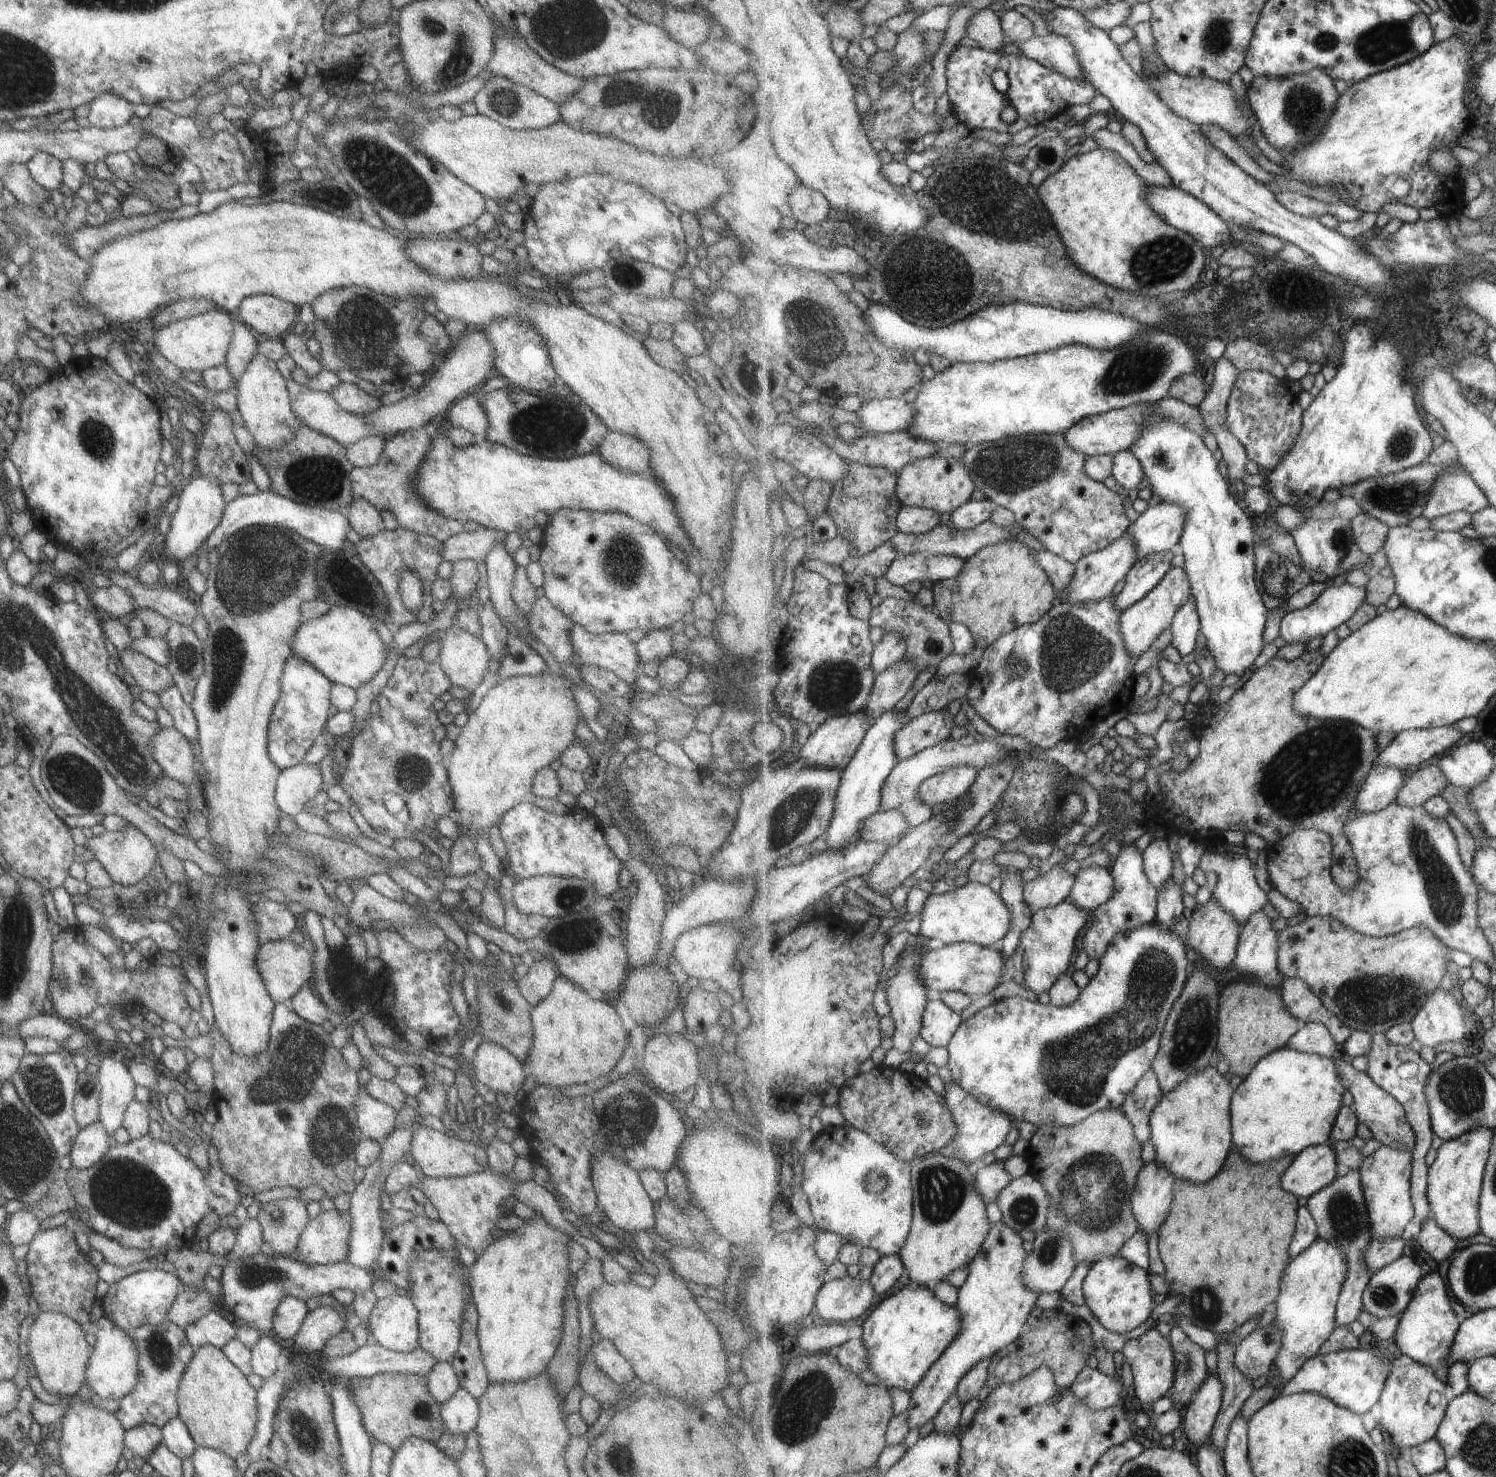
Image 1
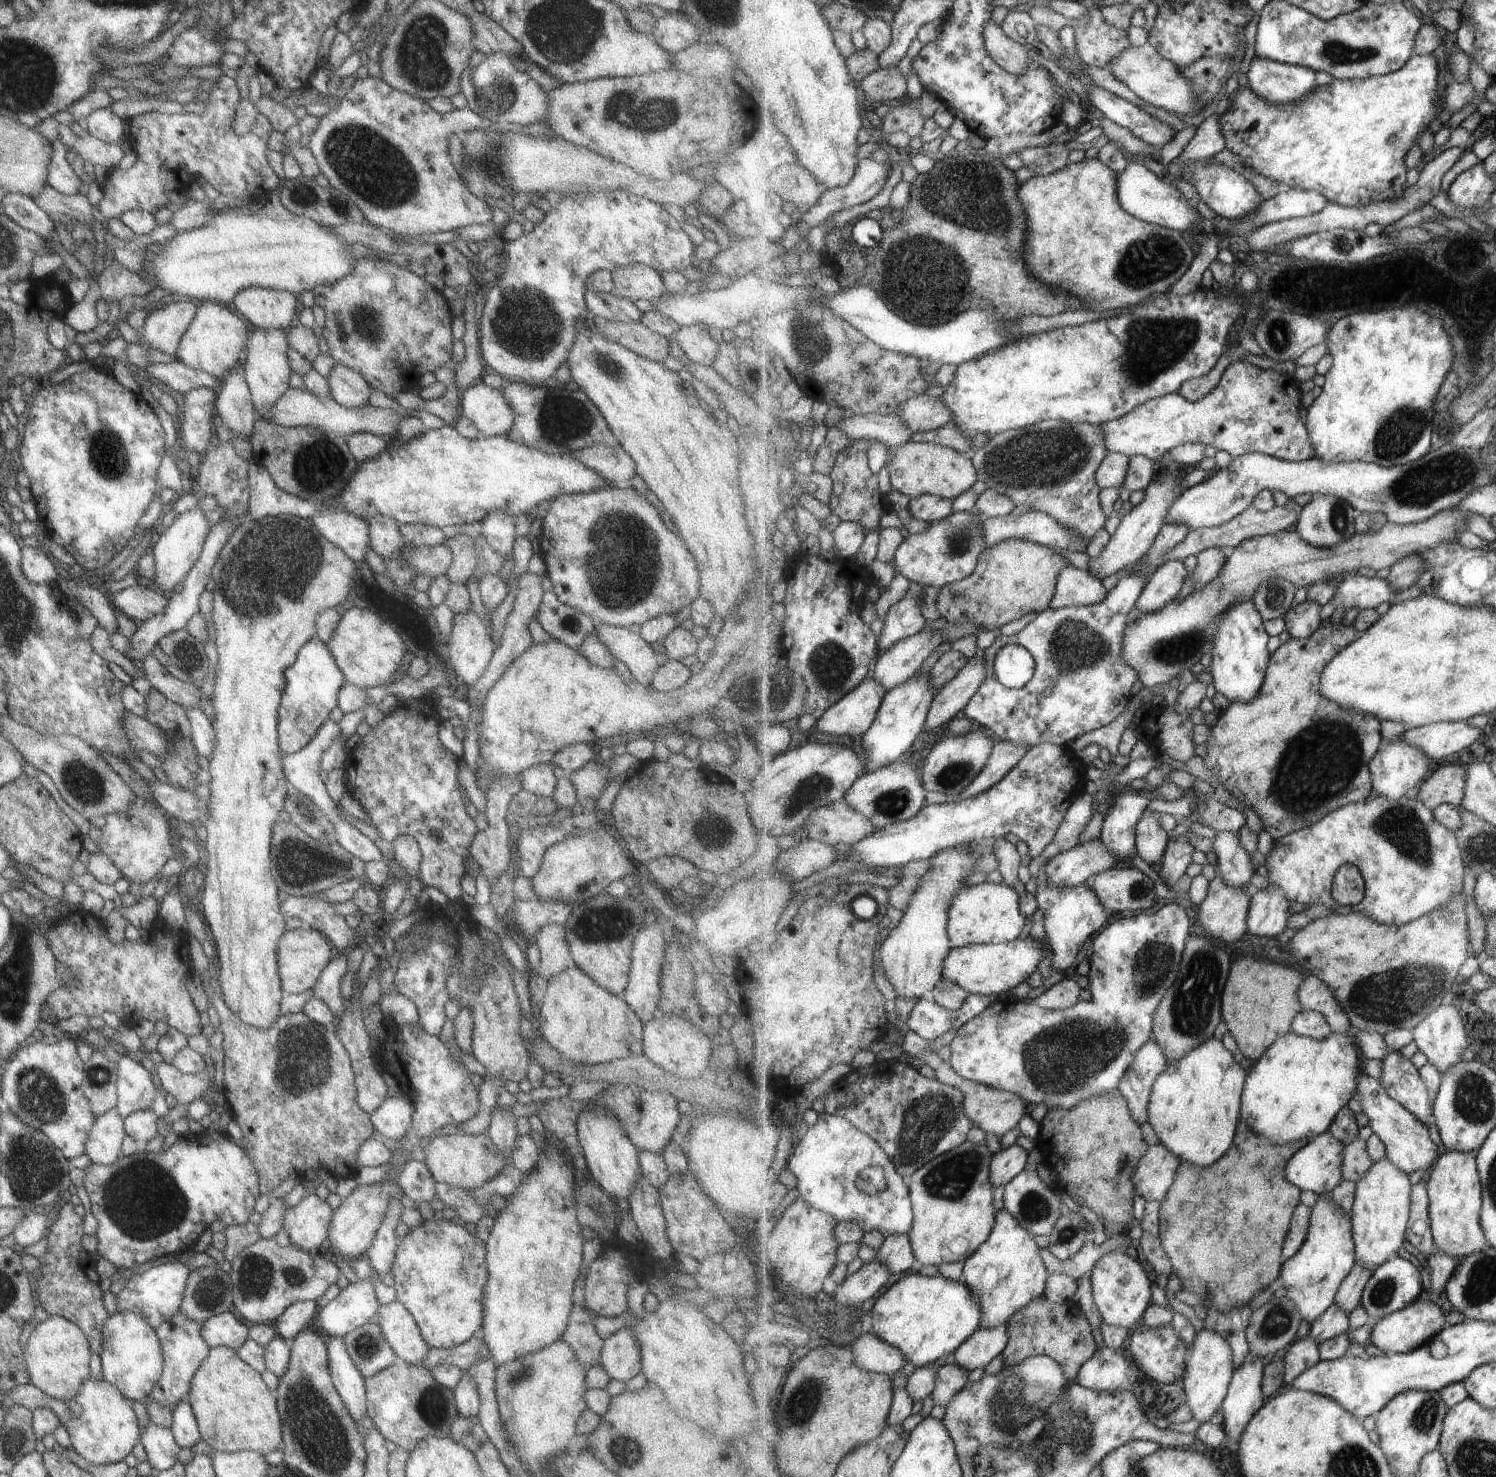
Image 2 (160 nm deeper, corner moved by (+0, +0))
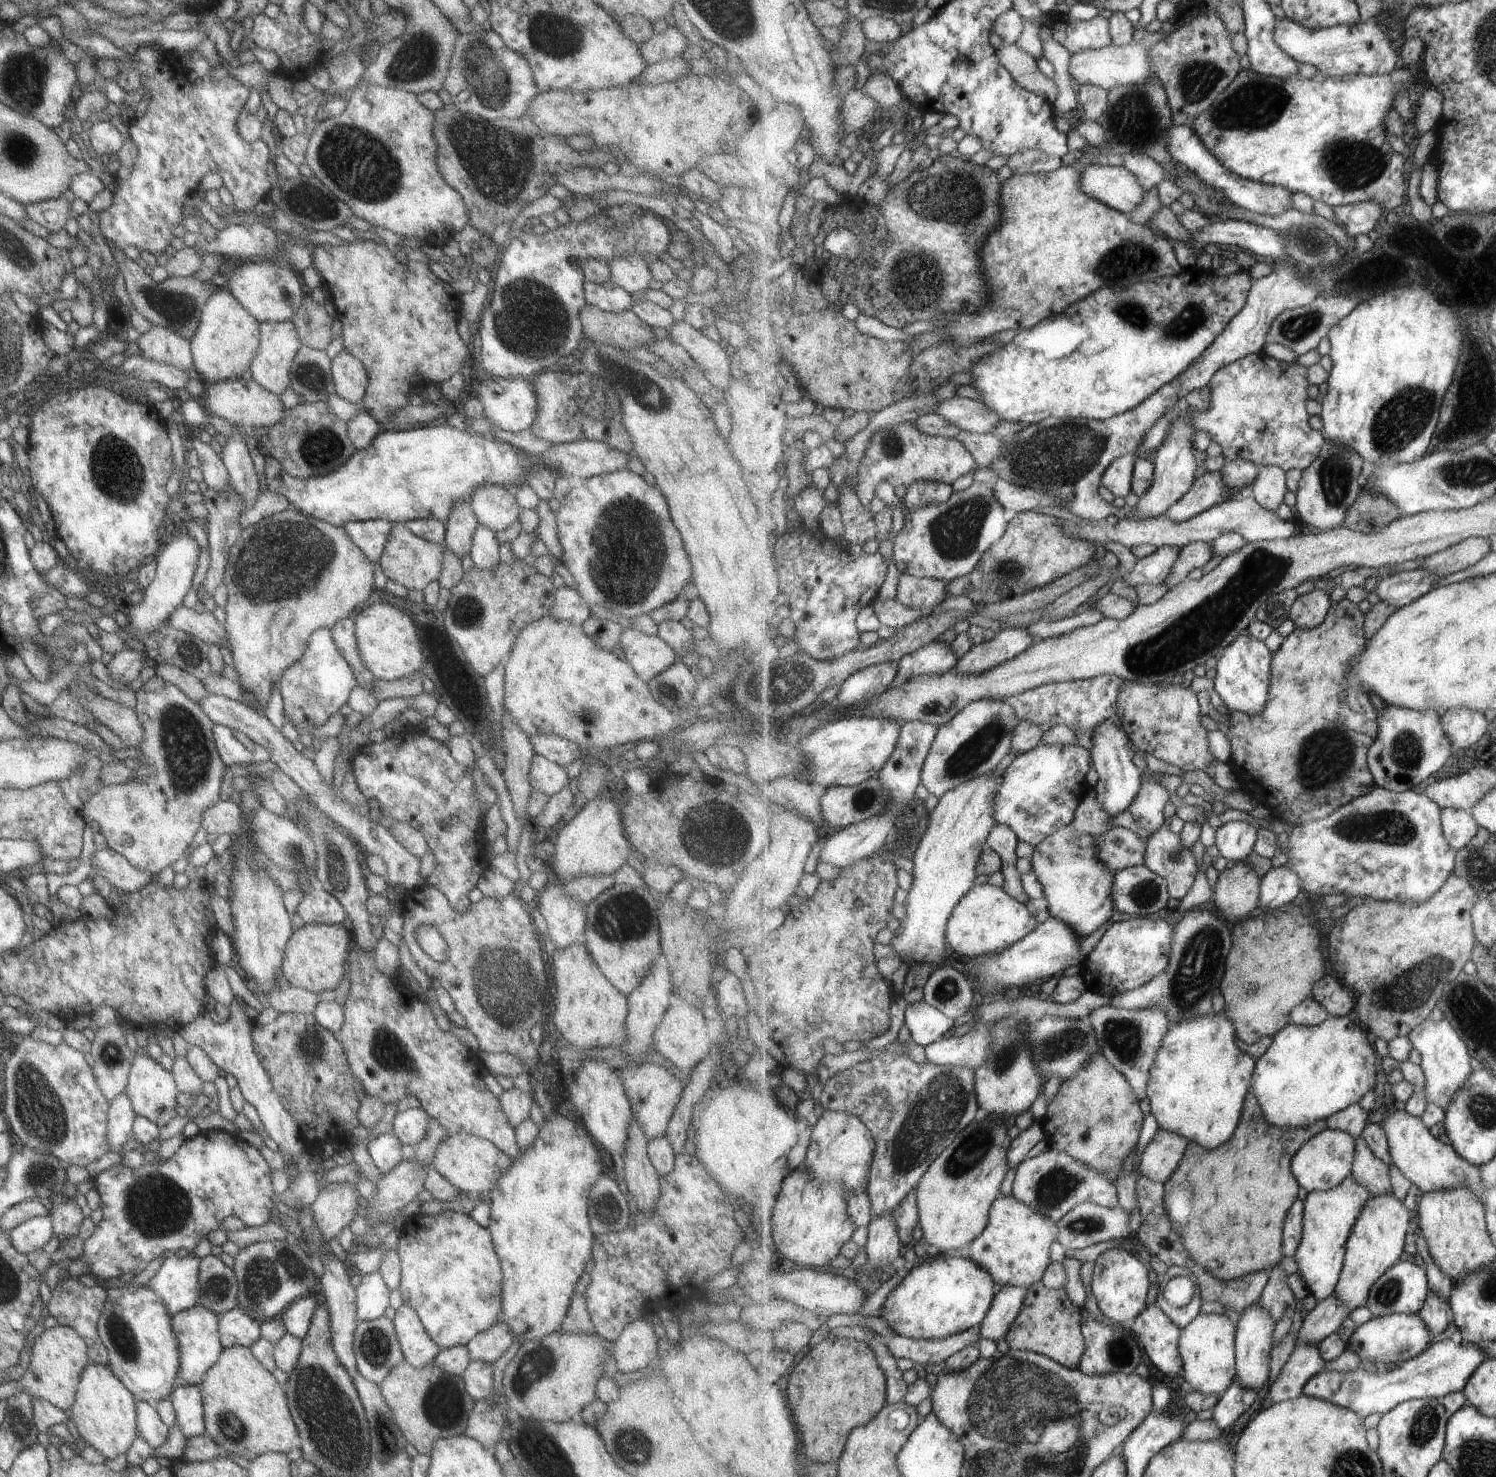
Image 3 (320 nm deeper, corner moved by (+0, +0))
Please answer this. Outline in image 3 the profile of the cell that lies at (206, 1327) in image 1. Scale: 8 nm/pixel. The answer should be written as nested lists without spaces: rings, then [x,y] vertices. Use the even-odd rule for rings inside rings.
[[[237,1307],[218,1316],[217,1328],[223,1348],[237,1345],[249,1348],[260,1337],[260,1322]]]

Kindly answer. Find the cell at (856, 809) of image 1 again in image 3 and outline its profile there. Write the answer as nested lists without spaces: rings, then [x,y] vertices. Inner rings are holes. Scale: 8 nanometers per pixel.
[[[931,641],[898,661],[897,681],[901,684],[913,677],[947,672],[958,664],[959,659],[952,644],[947,641]]]

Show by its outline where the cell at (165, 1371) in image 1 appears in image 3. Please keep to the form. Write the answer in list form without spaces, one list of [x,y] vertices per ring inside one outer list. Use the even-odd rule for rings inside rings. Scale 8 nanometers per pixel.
[[[193,1305],[184,1311],[176,1312],[171,1317],[170,1327],[177,1344],[179,1366],[174,1386],[198,1385],[205,1372],[215,1364],[224,1349],[218,1339],[218,1316],[199,1305]]]

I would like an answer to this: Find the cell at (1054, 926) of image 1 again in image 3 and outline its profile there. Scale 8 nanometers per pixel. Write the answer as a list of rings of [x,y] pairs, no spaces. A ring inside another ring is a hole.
[[[1091,787],[1081,799],[1071,824],[1039,843],[1031,856],[1034,870],[1045,894],[1048,915],[1068,922],[1084,939],[1107,920],[1113,921],[1115,873],[1098,857],[1098,839],[1112,829],[1113,815],[1102,807],[1099,793]]]

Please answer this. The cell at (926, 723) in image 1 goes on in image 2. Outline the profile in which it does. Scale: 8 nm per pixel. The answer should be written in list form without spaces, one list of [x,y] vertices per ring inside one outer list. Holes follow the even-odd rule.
[[[984,656],[972,658],[951,682],[945,683],[936,694],[923,732],[932,733],[937,731],[937,728],[945,726],[949,720],[961,717],[963,708],[969,704],[971,696],[976,694],[987,675],[988,666]]]

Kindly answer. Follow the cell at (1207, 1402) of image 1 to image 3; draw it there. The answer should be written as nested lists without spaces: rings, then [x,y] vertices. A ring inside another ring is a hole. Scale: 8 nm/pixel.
[[[1199,1313],[1188,1327],[1182,1328],[1180,1353],[1184,1360],[1182,1375],[1193,1389],[1206,1395],[1219,1395],[1228,1390],[1237,1378],[1237,1324],[1224,1314]]]

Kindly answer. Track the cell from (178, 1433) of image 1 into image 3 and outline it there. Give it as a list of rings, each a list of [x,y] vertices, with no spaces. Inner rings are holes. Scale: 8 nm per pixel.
[[[177,1385],[169,1394],[174,1410],[174,1424],[185,1439],[203,1434],[205,1428],[202,1398],[196,1386]]]

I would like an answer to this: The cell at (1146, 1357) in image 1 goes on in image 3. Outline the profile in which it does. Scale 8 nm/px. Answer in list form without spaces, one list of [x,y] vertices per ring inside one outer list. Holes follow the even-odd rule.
[[[1157,1302],[1150,1304],[1129,1326],[1142,1342],[1146,1355],[1159,1372],[1172,1377],[1182,1374],[1182,1330]]]

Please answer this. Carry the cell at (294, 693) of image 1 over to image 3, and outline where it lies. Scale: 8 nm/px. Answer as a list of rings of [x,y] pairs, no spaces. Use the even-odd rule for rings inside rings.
[[[328,628],[317,629],[308,638],[305,650],[292,665],[282,672],[279,678],[279,692],[282,698],[285,722],[289,721],[295,727],[312,727],[321,724],[346,702],[349,691],[356,685],[353,673],[345,659],[332,641],[332,634]]]

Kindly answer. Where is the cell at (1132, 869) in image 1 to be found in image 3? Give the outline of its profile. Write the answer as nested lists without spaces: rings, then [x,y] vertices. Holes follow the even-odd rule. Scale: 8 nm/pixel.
[[[1107,719],[1099,723],[1091,734],[1093,761],[1092,766],[1098,773],[1099,779],[1094,788],[1098,790],[1102,807],[1113,816],[1127,811],[1140,794],[1143,784],[1143,771],[1133,762],[1137,750],[1133,748],[1126,729],[1119,726],[1115,720]]]

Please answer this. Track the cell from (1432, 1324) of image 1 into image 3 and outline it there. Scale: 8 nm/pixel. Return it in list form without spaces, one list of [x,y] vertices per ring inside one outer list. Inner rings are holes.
[[[1393,1313],[1382,1317],[1373,1316],[1355,1328],[1348,1343],[1362,1360],[1376,1360],[1387,1366],[1397,1366],[1425,1352],[1432,1345],[1431,1334],[1426,1322],[1418,1314]]]

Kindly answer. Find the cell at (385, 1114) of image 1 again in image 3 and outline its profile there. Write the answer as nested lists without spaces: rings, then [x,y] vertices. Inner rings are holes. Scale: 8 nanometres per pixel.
[[[415,1107],[405,1111],[397,1111],[393,1116],[391,1134],[403,1144],[415,1146],[427,1128],[429,1120],[426,1112],[421,1107]]]

